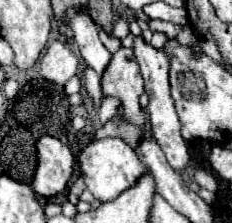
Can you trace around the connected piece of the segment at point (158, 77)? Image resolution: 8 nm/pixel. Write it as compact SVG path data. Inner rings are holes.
M137 35L137 37L133 37L133 57L135 57L135 61L141 69L143 79L145 79L145 91L149 95L147 111L149 111L149 119L151 119L153 137L161 145L161 149L167 157L167 163L175 171L185 171L189 167L189 151L187 151L185 139L179 133L179 117L175 113L171 91L169 91L171 85L169 85L169 57L167 57L167 51L163 47L155 49L149 41L143 39L143 35Z

